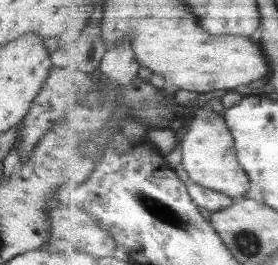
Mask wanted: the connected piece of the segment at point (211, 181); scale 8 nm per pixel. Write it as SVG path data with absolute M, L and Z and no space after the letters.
M209 106L199 109L182 140L182 165L189 173L190 183L200 184L210 189L226 193L234 199L244 199L253 185L248 170L240 163L236 138L226 121L225 114L212 110Z

